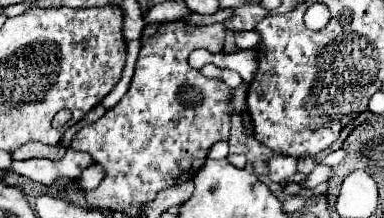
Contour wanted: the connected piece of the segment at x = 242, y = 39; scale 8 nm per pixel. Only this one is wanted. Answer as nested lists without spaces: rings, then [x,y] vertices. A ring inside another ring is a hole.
[[[253,31],[235,33],[235,41],[237,41],[237,47],[239,47],[239,49],[251,49],[253,43],[255,43],[255,33],[253,33]]]

